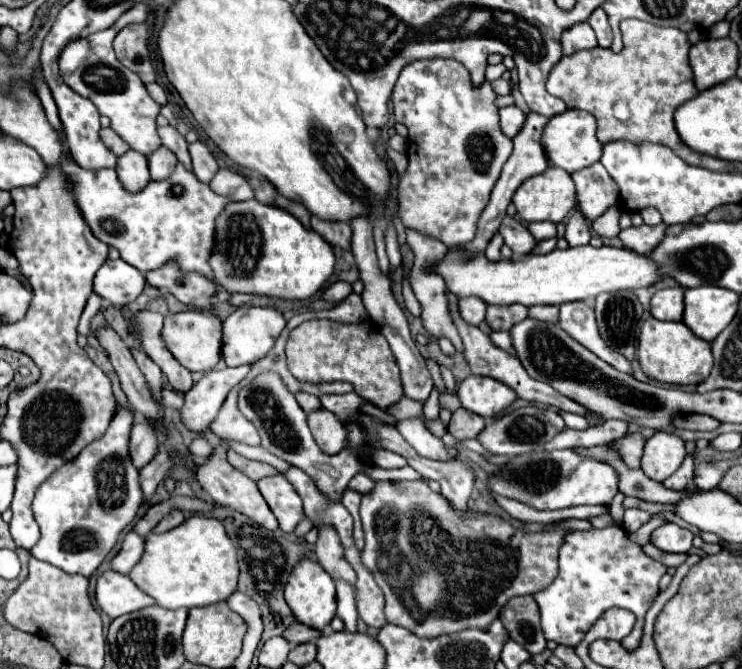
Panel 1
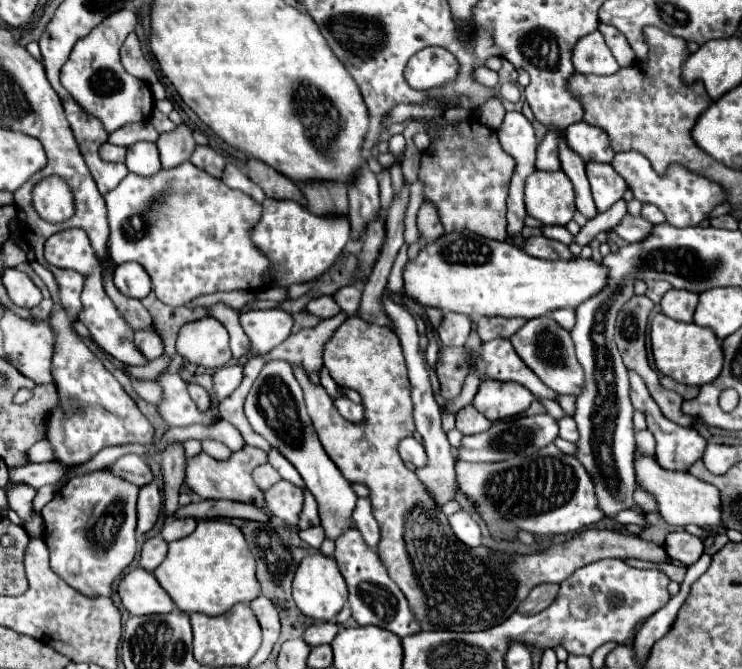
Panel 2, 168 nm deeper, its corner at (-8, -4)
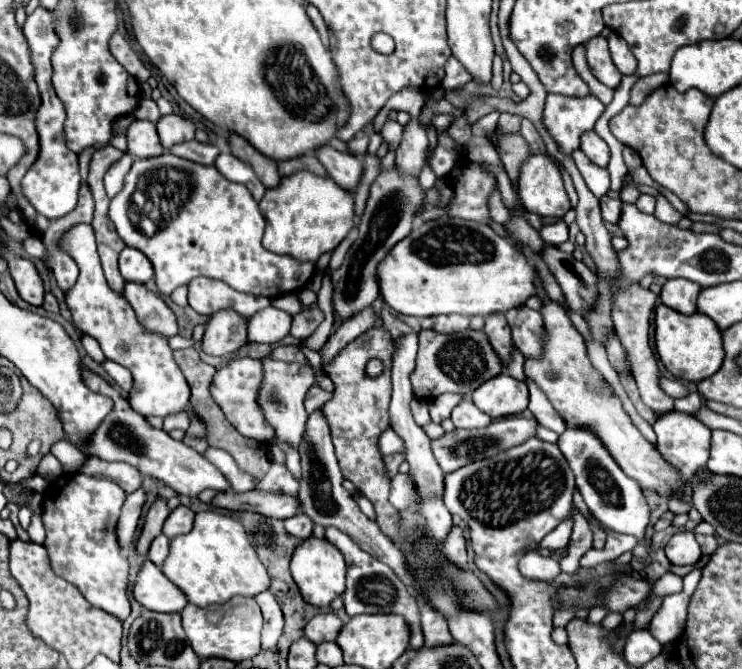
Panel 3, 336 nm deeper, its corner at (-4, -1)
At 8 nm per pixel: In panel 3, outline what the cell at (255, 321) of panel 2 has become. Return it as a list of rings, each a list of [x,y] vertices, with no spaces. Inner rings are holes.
[[[268,306],[248,318],[248,340],[250,342],[280,342],[292,326],[292,316],[284,310]]]

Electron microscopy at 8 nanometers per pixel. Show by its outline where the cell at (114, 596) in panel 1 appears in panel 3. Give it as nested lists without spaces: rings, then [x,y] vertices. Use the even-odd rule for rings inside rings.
[[[146,560],[138,572],[134,598],[144,608],[156,612],[180,612],[188,604],[184,592],[162,574],[160,566],[152,564],[150,560]]]

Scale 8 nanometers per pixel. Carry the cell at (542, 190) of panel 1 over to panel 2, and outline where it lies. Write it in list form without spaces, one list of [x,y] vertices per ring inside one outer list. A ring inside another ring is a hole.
[[[534,171],[526,179],[524,201],[526,213],[542,225],[566,225],[576,211],[572,181],[564,171]]]

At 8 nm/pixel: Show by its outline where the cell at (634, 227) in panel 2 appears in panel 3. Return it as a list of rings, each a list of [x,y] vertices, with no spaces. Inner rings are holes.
[[[602,196],[600,198],[600,208],[602,208],[602,218],[606,222],[616,224],[620,218],[620,200],[610,198],[610,196]]]

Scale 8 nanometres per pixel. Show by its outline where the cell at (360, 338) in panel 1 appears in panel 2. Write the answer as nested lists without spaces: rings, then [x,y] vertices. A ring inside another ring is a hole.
[[[354,315],[346,319],[328,339],[324,349],[324,365],[338,385],[360,393],[366,423],[348,423],[336,411],[326,391],[322,387],[314,387],[308,381],[308,375],[298,371],[296,379],[304,389],[308,415],[316,427],[324,451],[344,473],[344,477],[370,487],[372,513],[382,533],[378,557],[388,569],[390,579],[408,599],[410,611],[416,615],[420,629],[490,629],[508,619],[516,605],[524,601],[536,585],[562,583],[578,567],[604,557],[636,557],[652,563],[670,563],[666,551],[658,543],[596,527],[588,527],[564,543],[552,543],[550,547],[530,555],[500,555],[498,551],[482,545],[464,547],[464,543],[456,539],[442,509],[436,507],[432,495],[428,495],[428,489],[420,483],[420,479],[416,479],[414,471],[404,467],[396,451],[398,441],[414,431],[406,363],[398,337],[390,331],[390,327],[372,325]]]

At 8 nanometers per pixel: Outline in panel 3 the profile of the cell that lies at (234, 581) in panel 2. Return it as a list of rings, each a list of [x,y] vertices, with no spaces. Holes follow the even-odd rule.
[[[204,510],[196,514],[192,532],[176,536],[170,542],[170,554],[162,566],[162,572],[182,588],[188,602],[196,606],[224,604],[232,596],[256,596],[258,592],[268,590],[268,572],[260,564],[256,550],[252,548],[244,526],[220,512]]]

